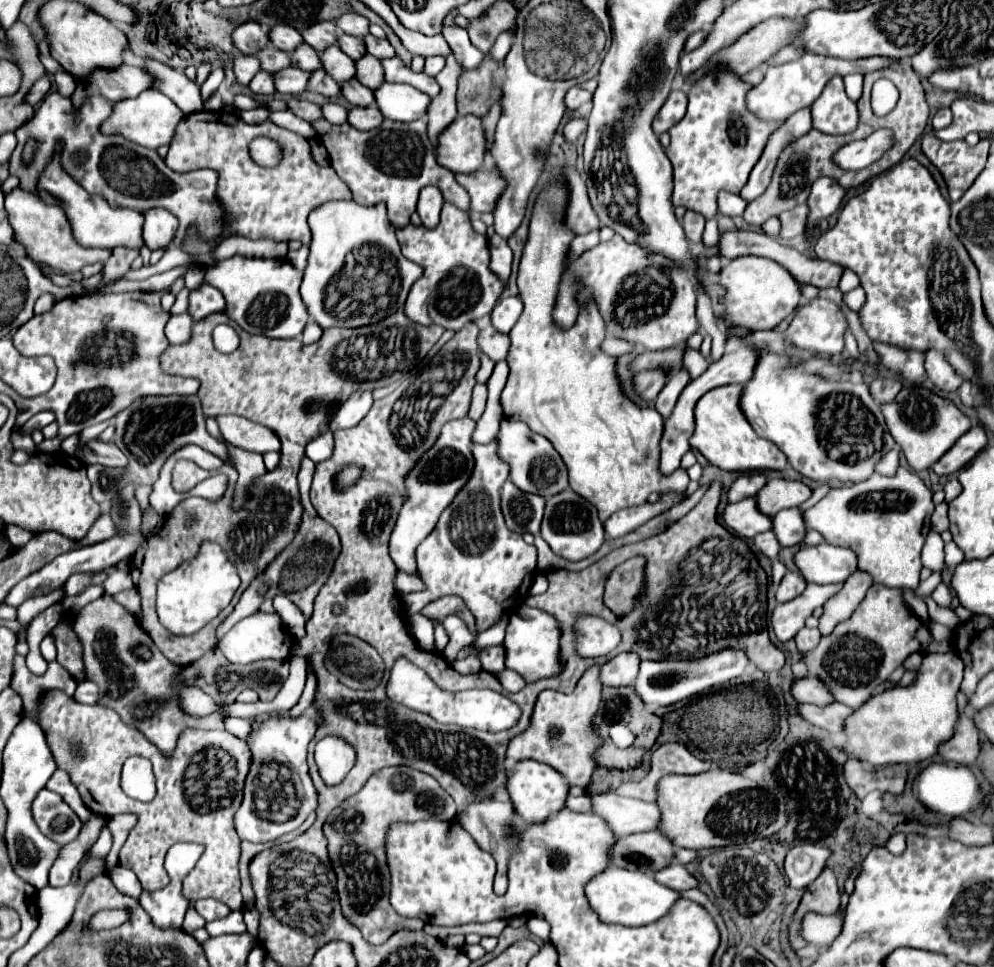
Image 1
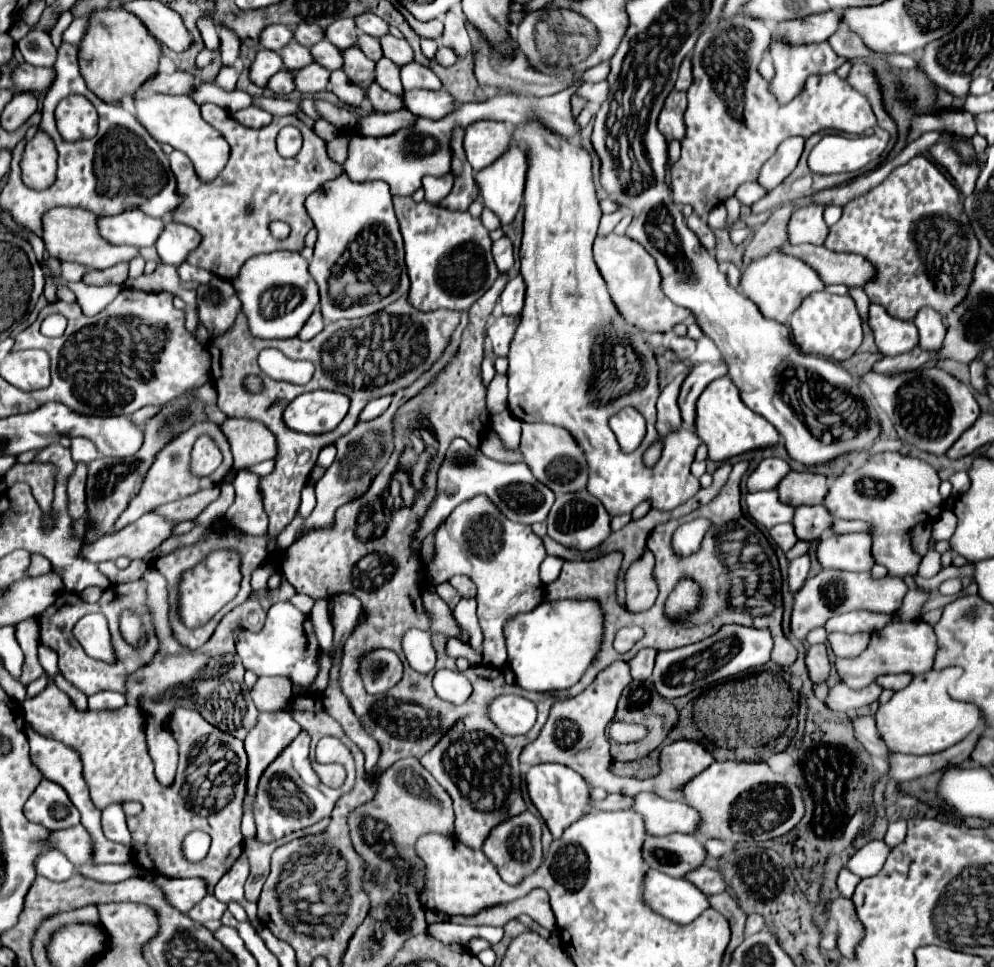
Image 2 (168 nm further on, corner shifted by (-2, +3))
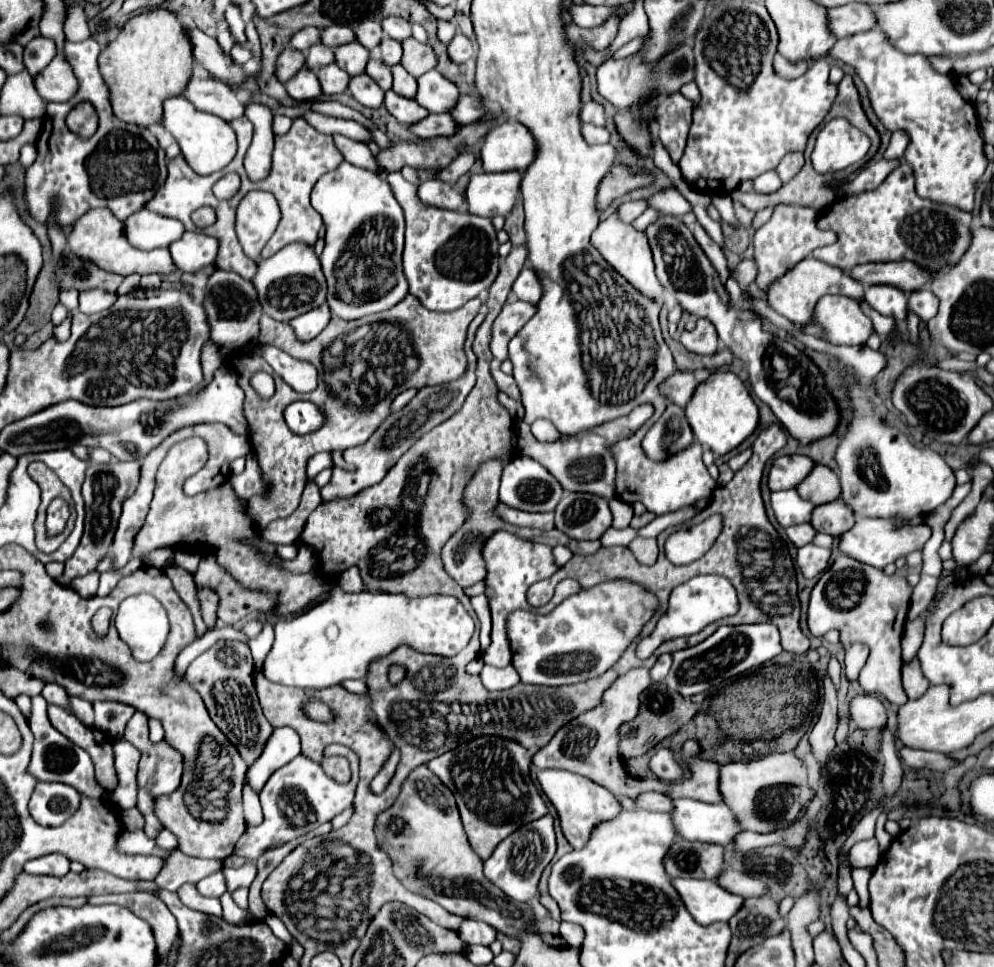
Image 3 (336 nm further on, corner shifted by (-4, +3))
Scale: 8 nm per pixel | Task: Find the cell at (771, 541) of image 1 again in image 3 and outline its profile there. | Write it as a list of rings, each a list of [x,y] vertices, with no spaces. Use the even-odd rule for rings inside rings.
[[[796,524],[796,526],[788,526],[786,528],[786,534],[800,548],[804,544],[810,544],[818,532],[814,530],[812,524]]]

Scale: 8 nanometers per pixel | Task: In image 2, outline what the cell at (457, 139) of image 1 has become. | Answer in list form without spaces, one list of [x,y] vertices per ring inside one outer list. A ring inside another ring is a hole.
[[[478,120],[464,130],[464,152],[474,168],[480,172],[482,168],[490,166],[510,144],[512,134],[506,124],[502,122],[488,122]]]

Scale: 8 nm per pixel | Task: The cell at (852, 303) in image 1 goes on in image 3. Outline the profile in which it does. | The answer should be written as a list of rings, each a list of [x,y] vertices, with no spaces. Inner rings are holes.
[[[874,284],[866,288],[866,302],[878,310],[884,316],[894,316],[898,320],[898,326],[902,326],[902,320],[906,320],[908,310],[908,298],[904,296],[904,290],[890,286],[890,284]]]

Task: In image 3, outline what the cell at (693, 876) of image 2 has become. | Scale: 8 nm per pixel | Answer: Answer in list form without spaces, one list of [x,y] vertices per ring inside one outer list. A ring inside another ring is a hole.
[[[734,870],[720,874],[718,884],[724,886],[724,890],[728,890],[732,894],[740,894],[744,898],[762,898],[768,894],[768,888],[764,886],[762,880],[742,874],[742,872],[734,872]]]

